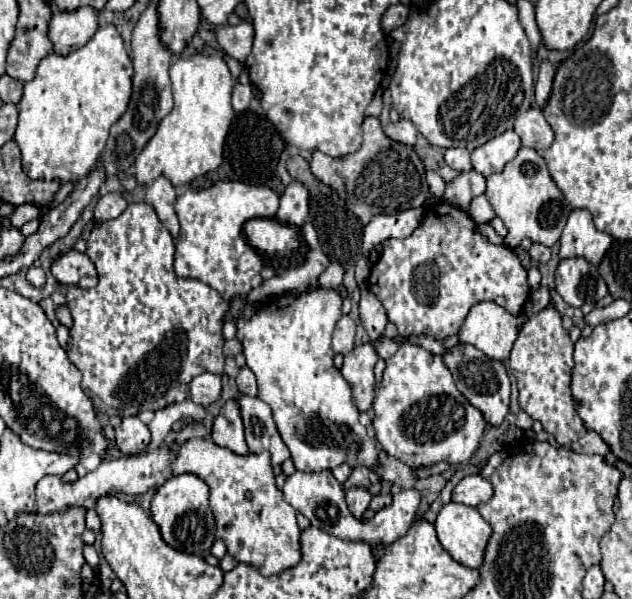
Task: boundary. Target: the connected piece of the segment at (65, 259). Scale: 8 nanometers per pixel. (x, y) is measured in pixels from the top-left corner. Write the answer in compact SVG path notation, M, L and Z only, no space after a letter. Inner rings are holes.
M68 250L52 260L52 276L62 284L76 284L80 288L92 288L98 282L94 264L86 254Z

